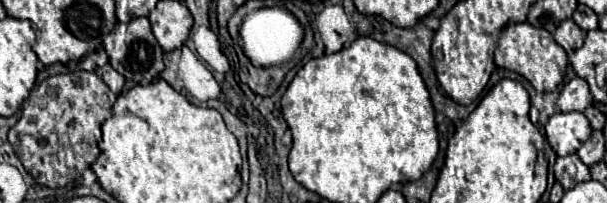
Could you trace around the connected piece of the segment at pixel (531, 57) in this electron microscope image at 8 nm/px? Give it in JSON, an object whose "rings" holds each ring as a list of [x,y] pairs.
{"rings":[[[519,23],[519,25],[509,25],[499,37],[495,49],[495,65],[523,75],[535,87],[535,91],[547,93],[557,89],[559,83],[563,81],[567,69],[567,53],[561,45],[555,43],[549,31],[533,27],[529,23]]]}

